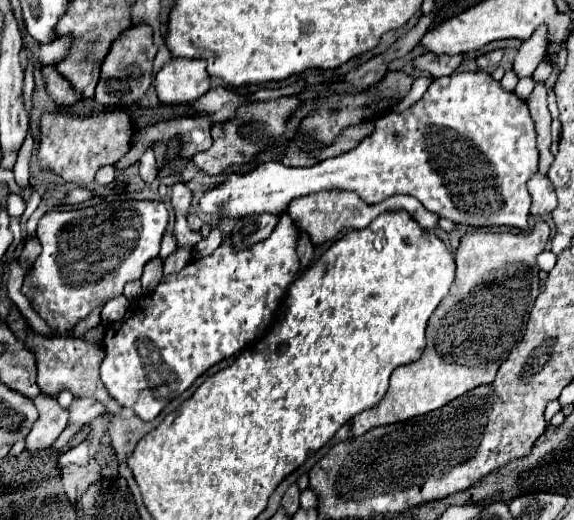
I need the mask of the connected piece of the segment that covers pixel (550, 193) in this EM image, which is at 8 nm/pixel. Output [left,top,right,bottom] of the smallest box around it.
[527,173,557,217]

